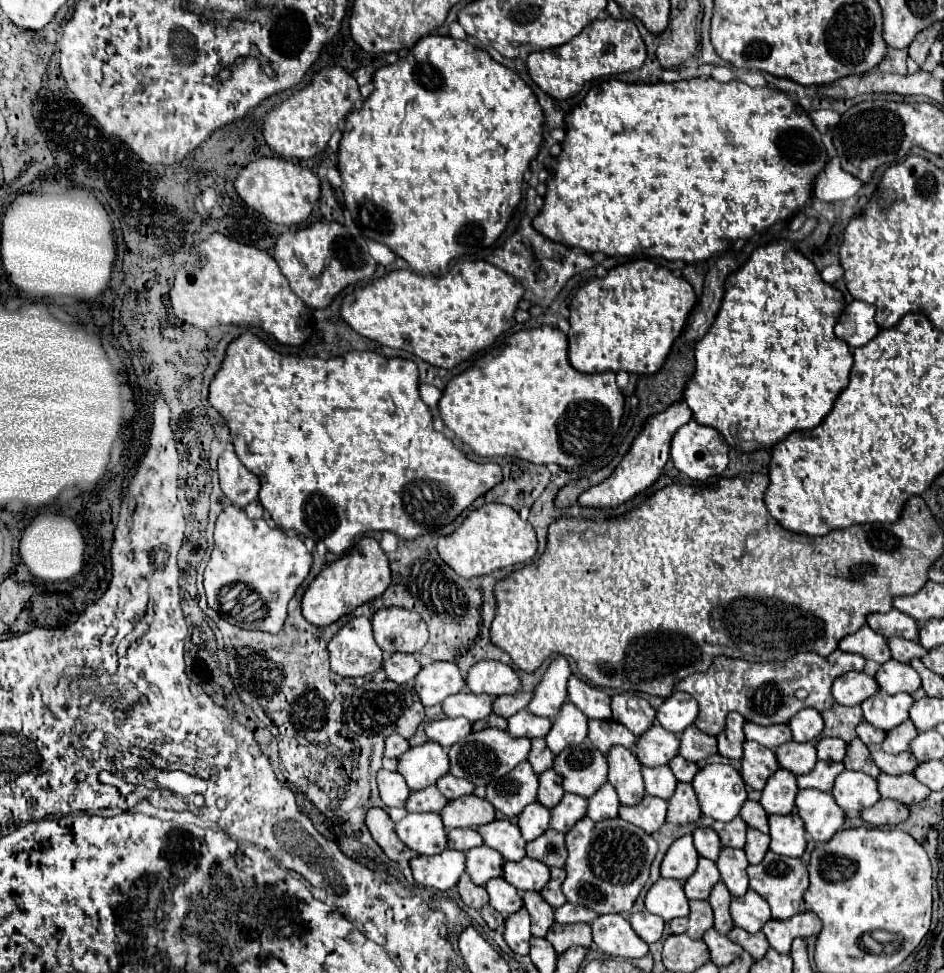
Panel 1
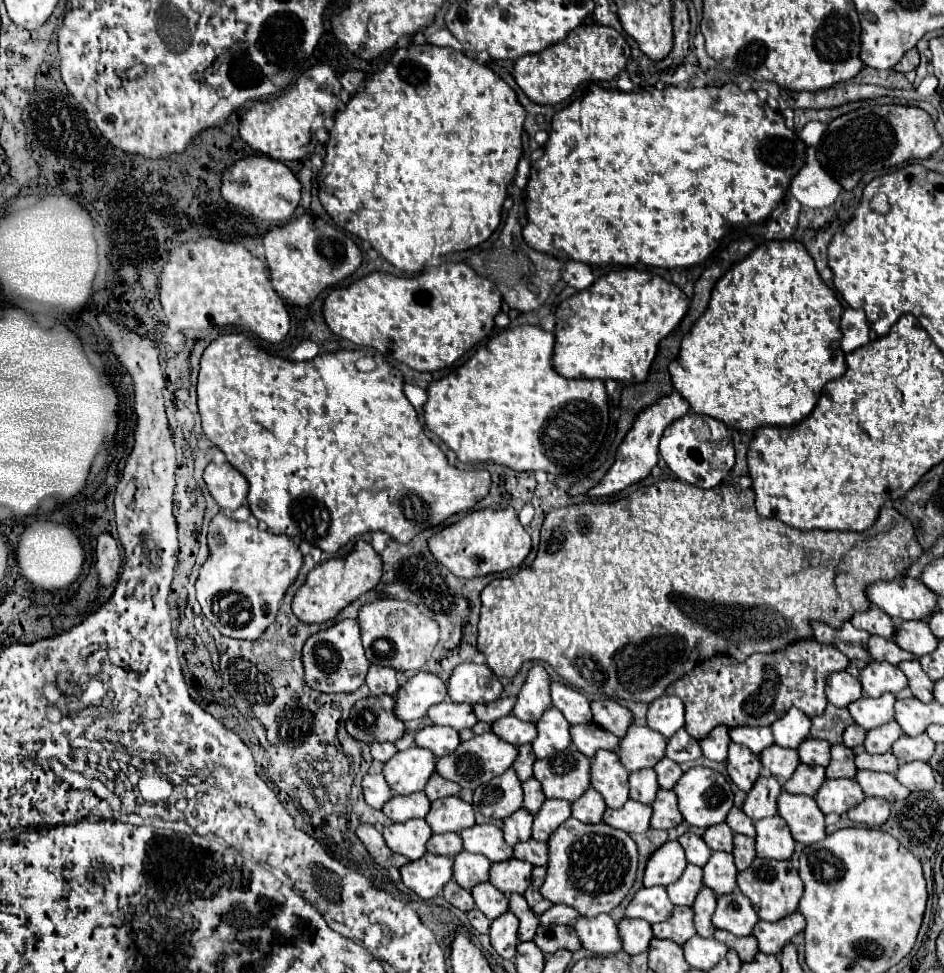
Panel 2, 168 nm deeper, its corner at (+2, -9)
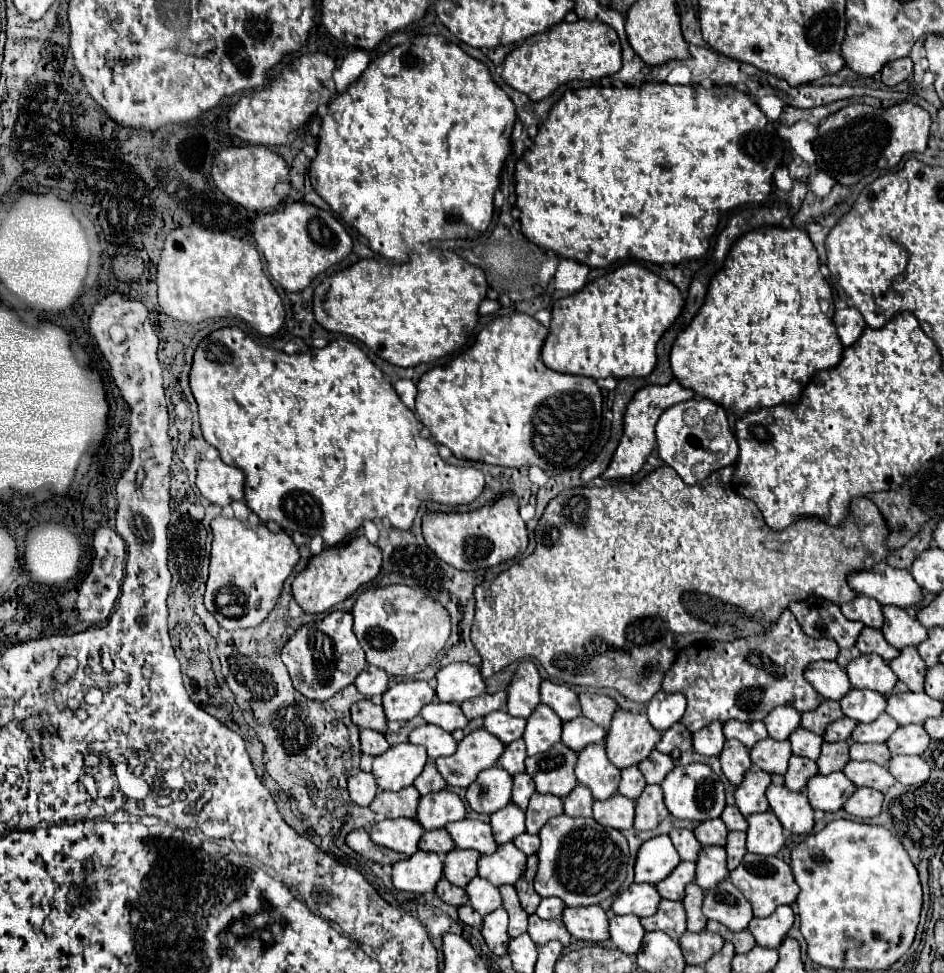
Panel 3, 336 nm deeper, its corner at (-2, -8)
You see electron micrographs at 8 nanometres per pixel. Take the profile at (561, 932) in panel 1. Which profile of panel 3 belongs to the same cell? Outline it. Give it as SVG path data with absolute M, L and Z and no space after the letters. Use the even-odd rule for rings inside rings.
M535 913L529 917L527 933L537 943L537 947L547 945L547 941L561 941L565 947L571 943L571 933L567 933L567 927L563 925L561 919L545 921L545 919L539 919Z

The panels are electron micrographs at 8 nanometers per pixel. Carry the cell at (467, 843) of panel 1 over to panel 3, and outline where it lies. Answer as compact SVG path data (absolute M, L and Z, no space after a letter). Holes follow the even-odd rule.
M433 829L433 831L425 831L419 847L421 851L433 851L433 853L445 855L447 851L455 849L455 841L451 841L451 835L447 833L447 829Z

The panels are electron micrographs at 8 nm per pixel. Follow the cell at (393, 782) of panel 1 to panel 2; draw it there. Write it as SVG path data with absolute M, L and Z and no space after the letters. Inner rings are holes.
M365 774L361 786L363 786L365 802L373 808L381 808L383 802L391 798L391 790L387 790L387 782L383 782L383 774Z

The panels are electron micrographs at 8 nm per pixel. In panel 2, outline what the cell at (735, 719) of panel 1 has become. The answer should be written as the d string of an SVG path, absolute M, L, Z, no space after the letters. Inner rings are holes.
M715 726L709 736L699 740L701 752L705 758L715 760L715 762L725 762L727 760L727 746L729 746L729 728L727 726Z

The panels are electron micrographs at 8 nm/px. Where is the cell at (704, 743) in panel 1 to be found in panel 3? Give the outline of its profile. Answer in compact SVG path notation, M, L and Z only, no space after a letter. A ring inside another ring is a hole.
M675 723L671 729L667 729L661 737L661 741L657 743L657 751L673 755L673 753L685 753L693 749L691 747L691 733L687 731L687 727L683 723Z

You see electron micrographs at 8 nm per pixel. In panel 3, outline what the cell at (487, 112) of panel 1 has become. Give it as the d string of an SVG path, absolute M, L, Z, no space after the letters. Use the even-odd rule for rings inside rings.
M419 35L413 39L413 45L409 47L397 45L395 49L387 51L379 59L373 59L367 71L361 75L361 79L329 103L329 111L323 117L321 131L319 131L317 157L311 161L311 167L309 167L309 179L317 195L333 209L333 213L339 215L347 225L355 227L363 237L369 239L369 247L375 253L395 263L401 263L411 255L411 251L415 251L415 247L419 249L421 245L429 241L445 241L445 239L471 241L475 235L487 231L495 213L493 197L501 185L501 171L503 171L505 159L513 151L511 133L513 133L515 121L517 121L515 105L511 97L493 81L487 65L469 57L457 43L447 41L441 35Z

